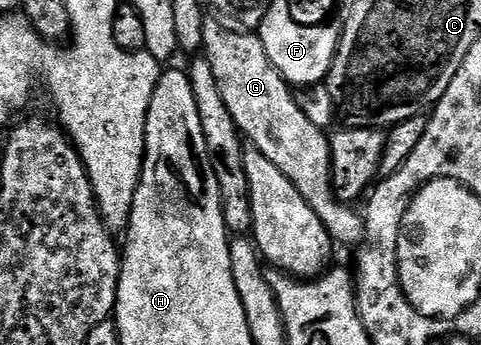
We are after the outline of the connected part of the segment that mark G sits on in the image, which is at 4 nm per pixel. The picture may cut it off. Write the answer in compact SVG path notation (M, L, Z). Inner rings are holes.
M205 17L202 54L210 60L210 68L214 68L222 100L226 100L226 108L230 108L230 116L234 116L241 135L251 145L257 146L270 164L278 164L294 188L298 188L306 204L314 208L332 239L339 245L341 242L351 248L359 247L366 238L364 220L359 213L352 211L355 209L351 205L341 202L332 189L332 143L329 135L324 135L296 103L293 87L274 68L270 56L266 56L260 37L240 28L227 30L223 24L219 17Z

